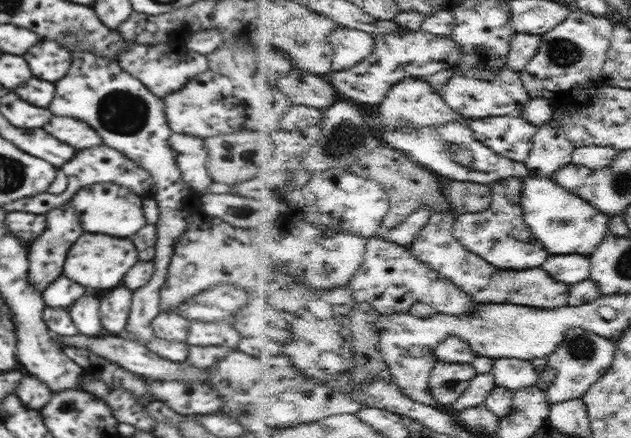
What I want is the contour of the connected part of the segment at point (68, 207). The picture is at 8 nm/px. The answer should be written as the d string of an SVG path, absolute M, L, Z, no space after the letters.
M66 201L66 205L62 204L58 209L51 209L45 215L46 231L29 244L27 256L29 259L29 281L37 288L39 293L42 293L54 281L54 277L58 277L62 273L62 265L64 265L68 249L84 233L84 229L82 229L82 225L80 225L80 221L76 217L76 211L74 211L70 201Z

